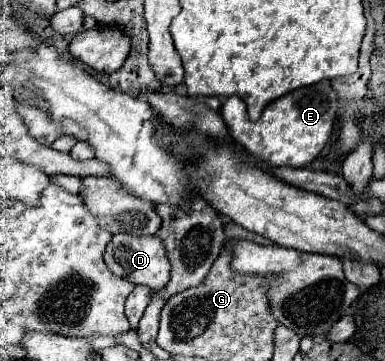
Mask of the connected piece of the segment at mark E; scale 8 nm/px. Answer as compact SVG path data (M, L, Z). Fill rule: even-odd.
M317 82L307 88L293 90L277 100L273 100L261 114L257 122L251 122L247 116L245 102L239 96L229 96L221 104L221 118L227 124L229 136L249 150L257 160L269 164L271 168L291 166L305 168L309 166L327 146L333 132L333 120L337 114L337 94L329 82Z

